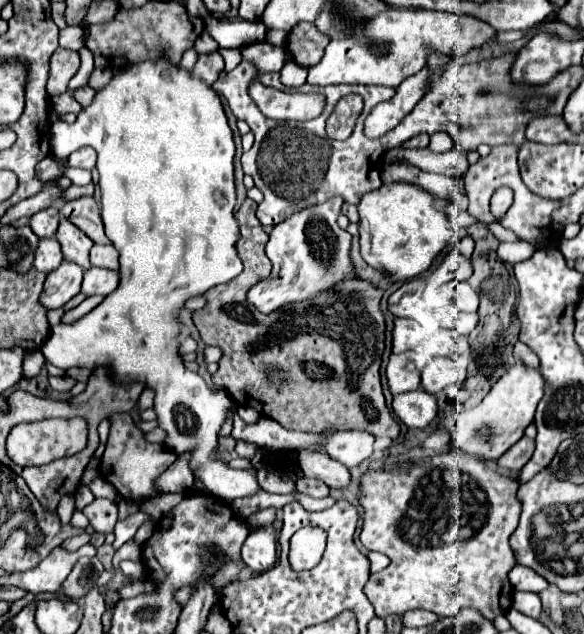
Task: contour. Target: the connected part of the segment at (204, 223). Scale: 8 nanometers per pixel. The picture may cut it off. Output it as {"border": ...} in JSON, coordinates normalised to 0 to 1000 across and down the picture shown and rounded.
{"border":[[[284,95],[240,98],[195,120],[178,142],[164,145],[161,161],[134,180],[127,196],[113,196],[104,188],[89,196],[86,235],[99,249],[113,249],[147,227],[168,240],[164,265],[171,271],[175,350],[182,372],[205,397],[205,448],[127,511],[89,514],[68,552],[82,571],[106,584],[164,584],[182,577],[199,606],[243,603],[264,615],[264,647],[274,675],[288,681],[284,703],[301,716],[329,710],[325,738],[342,744],[346,763],[366,782],[384,789],[435,782],[445,773],[438,738],[401,741],[363,716],[373,700],[373,678],[387,653],[401,644],[401,634],[387,618],[363,618],[346,593],[315,577],[315,565],[305,555],[312,521],[308,489],[318,473],[346,467],[363,451],[394,445],[414,426],[414,410],[404,397],[411,360],[401,341],[401,221],[380,161],[346,126],[329,123],[325,114]]]}

